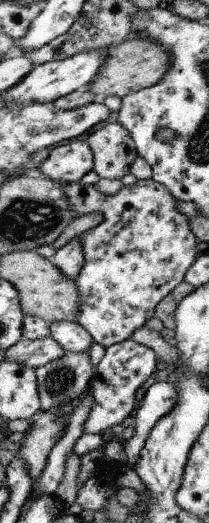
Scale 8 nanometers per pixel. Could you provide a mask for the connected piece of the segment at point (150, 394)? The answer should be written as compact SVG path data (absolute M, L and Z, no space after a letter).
M157 381L149 386L135 412L133 436L127 439L123 446L127 466L133 467L135 460L139 460L139 450L145 444L145 438L151 428L160 418L163 418L175 406L177 390L169 382Z

